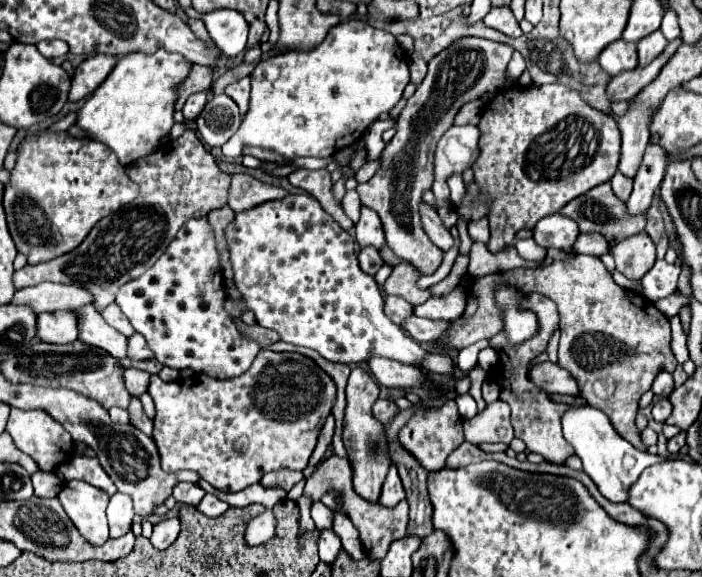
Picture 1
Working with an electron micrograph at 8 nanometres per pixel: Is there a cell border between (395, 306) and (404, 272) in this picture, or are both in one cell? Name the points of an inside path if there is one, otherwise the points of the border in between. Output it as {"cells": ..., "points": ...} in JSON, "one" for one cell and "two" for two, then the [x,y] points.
{"cells":"two","points":[[383,294],[397,295],[398,297],[403,297],[404,299],[406,299],[406,301],[408,301],[408,303],[411,303],[413,306]]}

